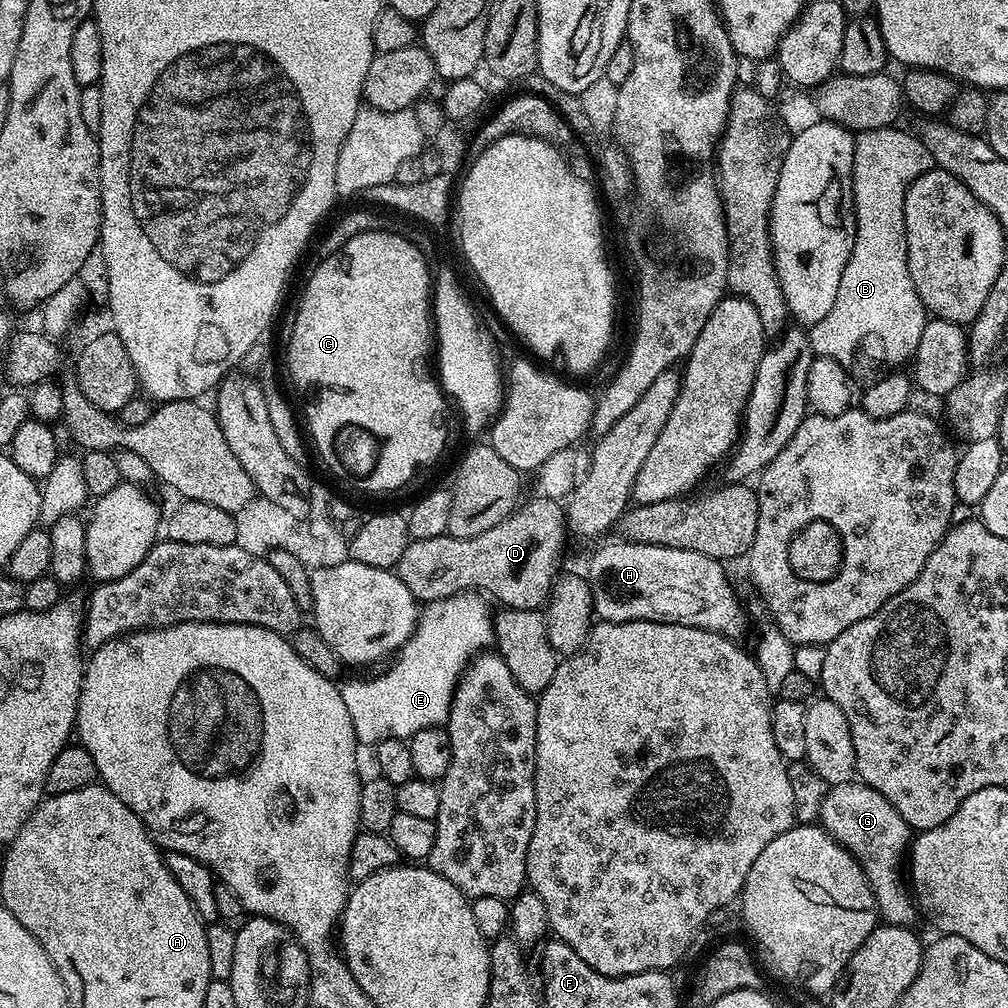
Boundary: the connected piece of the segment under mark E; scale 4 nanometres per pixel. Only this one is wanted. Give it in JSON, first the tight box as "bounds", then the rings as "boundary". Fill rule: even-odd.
{"bounds":[339,590,494,746],"boundary":[[[472,590],[429,603],[419,613],[412,636],[395,657],[396,665],[385,676],[339,685],[342,702],[350,710],[350,722],[354,722],[354,734],[361,745],[372,746],[386,738],[408,740],[418,730],[447,725],[452,695],[464,667],[494,640],[494,616],[491,611],[488,613],[487,603],[483,595]]]}

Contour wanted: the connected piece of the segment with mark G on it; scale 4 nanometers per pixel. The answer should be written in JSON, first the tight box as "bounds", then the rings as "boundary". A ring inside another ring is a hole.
{"bounds":[818,782,918,925],"boundary":[[[849,782],[829,787],[821,802],[818,820],[823,831],[829,832],[860,864],[876,899],[879,919],[885,924],[915,925],[918,909],[909,889],[900,885],[902,861],[910,844],[910,829],[902,814],[898,814],[878,790]]]}

